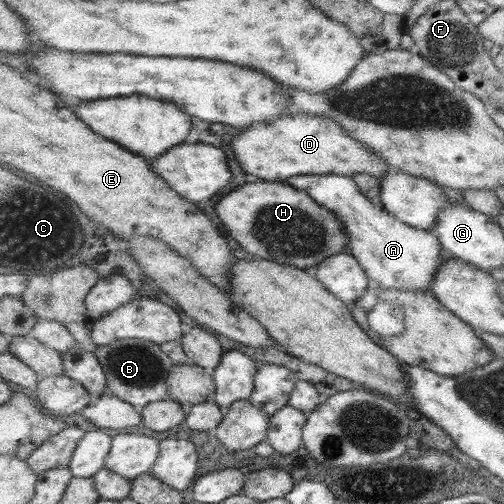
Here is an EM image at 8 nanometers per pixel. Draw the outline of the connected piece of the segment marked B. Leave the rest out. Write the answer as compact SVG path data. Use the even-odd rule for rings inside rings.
M124 338L94 350L106 371L108 392L132 404L142 412L148 404L159 400L171 400L168 378L176 362L160 344L142 338Z

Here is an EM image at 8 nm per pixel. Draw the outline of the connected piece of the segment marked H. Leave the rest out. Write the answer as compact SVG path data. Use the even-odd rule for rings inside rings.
M255 182L243 184L227 193L215 206L215 212L221 224L250 256L282 265L299 267L314 272L316 266L333 254L350 254L349 237L342 220L330 210L323 208L304 190L299 190L287 182Z

